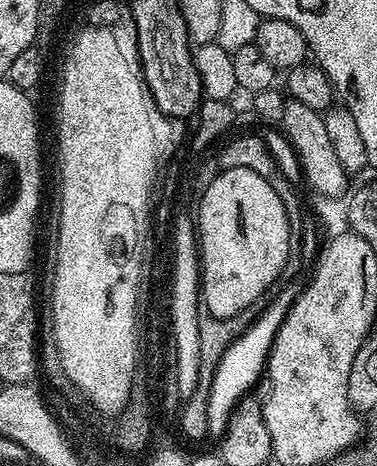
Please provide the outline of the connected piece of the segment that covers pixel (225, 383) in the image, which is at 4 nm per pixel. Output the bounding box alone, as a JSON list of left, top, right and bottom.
[206,282,302,437]

